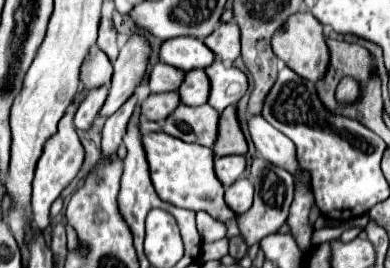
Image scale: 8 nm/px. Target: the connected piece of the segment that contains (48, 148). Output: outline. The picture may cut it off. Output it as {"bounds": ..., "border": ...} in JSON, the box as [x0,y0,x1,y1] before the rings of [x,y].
{"bounds":[33,100,83,232],"border":[[[75,100],[75,104],[69,108],[69,112],[65,114],[65,118],[59,122],[59,130],[55,136],[51,136],[45,144],[45,150],[37,162],[37,170],[35,170],[35,180],[33,180],[33,218],[35,218],[35,226],[43,232],[49,224],[49,208],[53,204],[53,200],[63,192],[63,188],[77,176],[81,164],[83,164],[83,146],[79,142],[79,136],[75,132],[73,126],[73,114],[77,110],[79,100]]]}

